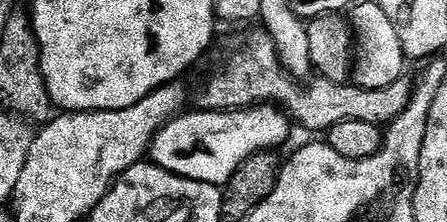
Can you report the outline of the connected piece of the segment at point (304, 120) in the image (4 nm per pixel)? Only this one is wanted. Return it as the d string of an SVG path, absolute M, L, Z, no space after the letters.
M264 29L249 31L245 40L229 55L229 60L206 81L197 95L196 106L203 111L242 111L244 107L273 104L282 108L294 124L309 131L328 132L343 121L368 121L384 128L407 109L413 96L414 80L402 77L383 85L383 89L358 87L352 82L332 83L317 77L310 87L300 87L298 80L282 65L275 41Z

